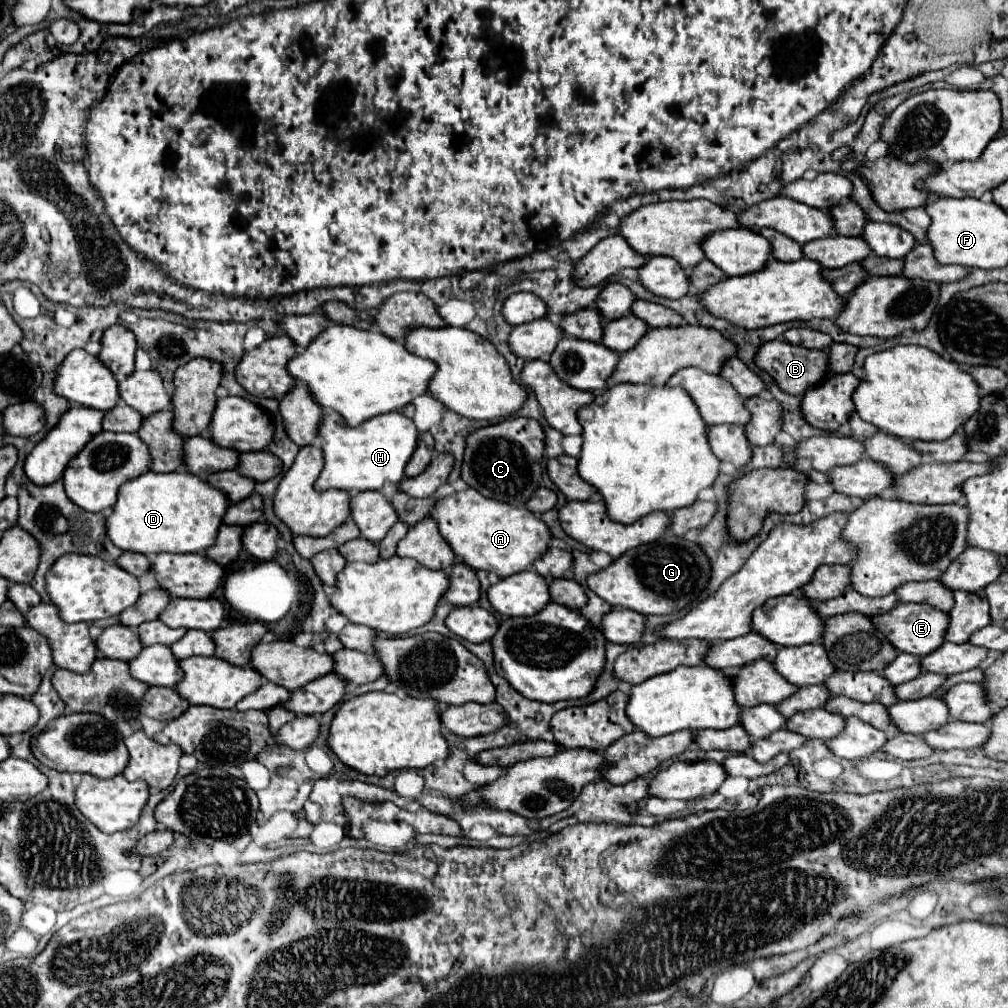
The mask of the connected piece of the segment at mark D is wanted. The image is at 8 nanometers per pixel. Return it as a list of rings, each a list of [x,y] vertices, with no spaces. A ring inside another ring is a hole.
[[[147,471],[119,489],[119,499],[107,517],[107,535],[119,549],[137,551],[149,558],[161,552],[203,552],[215,545],[229,505],[231,501],[223,491],[189,471]]]

